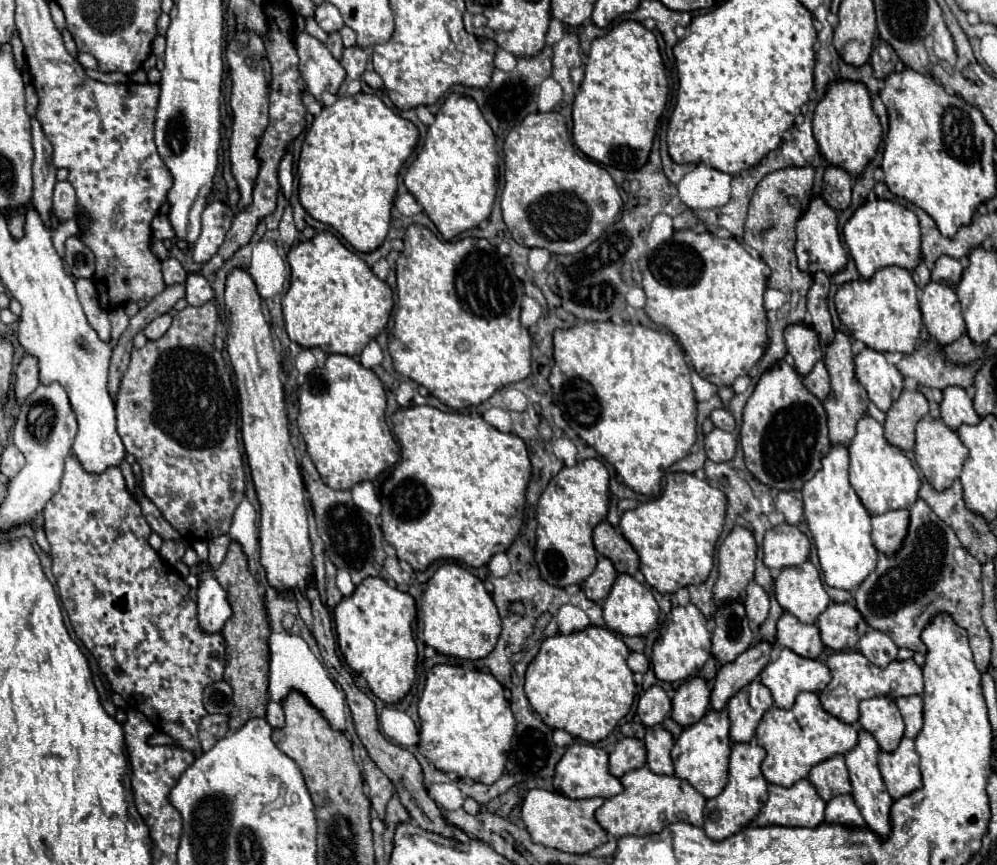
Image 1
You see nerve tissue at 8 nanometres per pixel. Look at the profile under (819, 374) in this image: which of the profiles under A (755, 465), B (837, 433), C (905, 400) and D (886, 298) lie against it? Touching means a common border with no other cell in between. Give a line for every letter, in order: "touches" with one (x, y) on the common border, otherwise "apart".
A: touches (810, 391)
B: touches (829, 379)
C: apart
D: apart

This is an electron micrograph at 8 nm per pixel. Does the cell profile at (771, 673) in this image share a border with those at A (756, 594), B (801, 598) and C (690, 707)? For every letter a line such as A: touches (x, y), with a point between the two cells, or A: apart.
A: apart
B: apart
C: apart

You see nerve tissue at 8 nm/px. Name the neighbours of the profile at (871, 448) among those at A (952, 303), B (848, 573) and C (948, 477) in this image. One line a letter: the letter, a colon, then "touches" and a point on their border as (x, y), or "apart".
A: apart
B: touches (852, 487)
C: touches (917, 468)

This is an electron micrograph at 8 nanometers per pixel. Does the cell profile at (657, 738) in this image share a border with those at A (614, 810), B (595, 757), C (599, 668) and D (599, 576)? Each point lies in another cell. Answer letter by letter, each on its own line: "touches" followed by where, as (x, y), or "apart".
A: touches (657, 773)
B: apart
C: apart
D: apart

